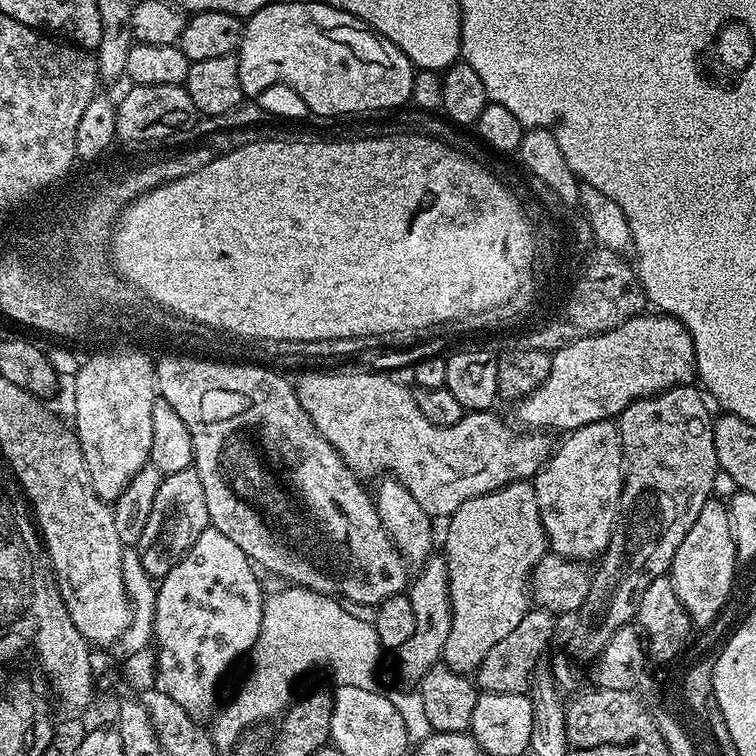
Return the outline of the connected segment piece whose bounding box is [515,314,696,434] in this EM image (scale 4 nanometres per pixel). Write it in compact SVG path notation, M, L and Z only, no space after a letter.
M639 314L630 318L624 325L570 342L557 352L551 353L550 374L533 392L529 392L515 405L516 416L528 430L549 430L553 428L559 434L567 434L575 428L593 424L599 420L612 420L619 417L626 406L647 396L657 396L667 388L676 388L680 384L692 384L696 376L696 355L694 342L682 322L673 316Z

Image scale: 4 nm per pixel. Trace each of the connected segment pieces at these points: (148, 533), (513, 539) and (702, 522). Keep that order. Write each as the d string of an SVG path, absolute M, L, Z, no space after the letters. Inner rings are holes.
M195 467L164 476L154 497L154 510L150 510L150 518L146 520L146 530L142 530L142 538L138 538L134 546L142 566L146 566L146 574L153 578L164 577L188 553L190 546L198 542L198 534L209 527L206 494Z
M515 480L490 494L482 494L478 498L470 498L470 502L462 502L462 506L458 506L458 510L454 510L451 516L447 517L446 524L448 524L448 529L444 532L444 549L442 552L448 567L448 593L452 603L452 621L450 622L450 638L446 638L442 662L450 670L472 674L482 662L482 658L486 658L486 654L490 654L491 648L498 646L498 642L502 642L502 638L506 638L506 634L510 634L518 626L518 622L522 622L524 615L530 611L530 577L536 563L543 556L549 555L548 535L545 534L540 521L538 494L532 480Z
M710 498L702 506L698 518L694 518L690 534L686 534L678 550L674 550L674 562L670 569L674 594L678 594L678 602L682 602L688 611L693 625L714 623L733 599L732 583L736 580L736 564L738 557L730 530L728 505L723 499Z

